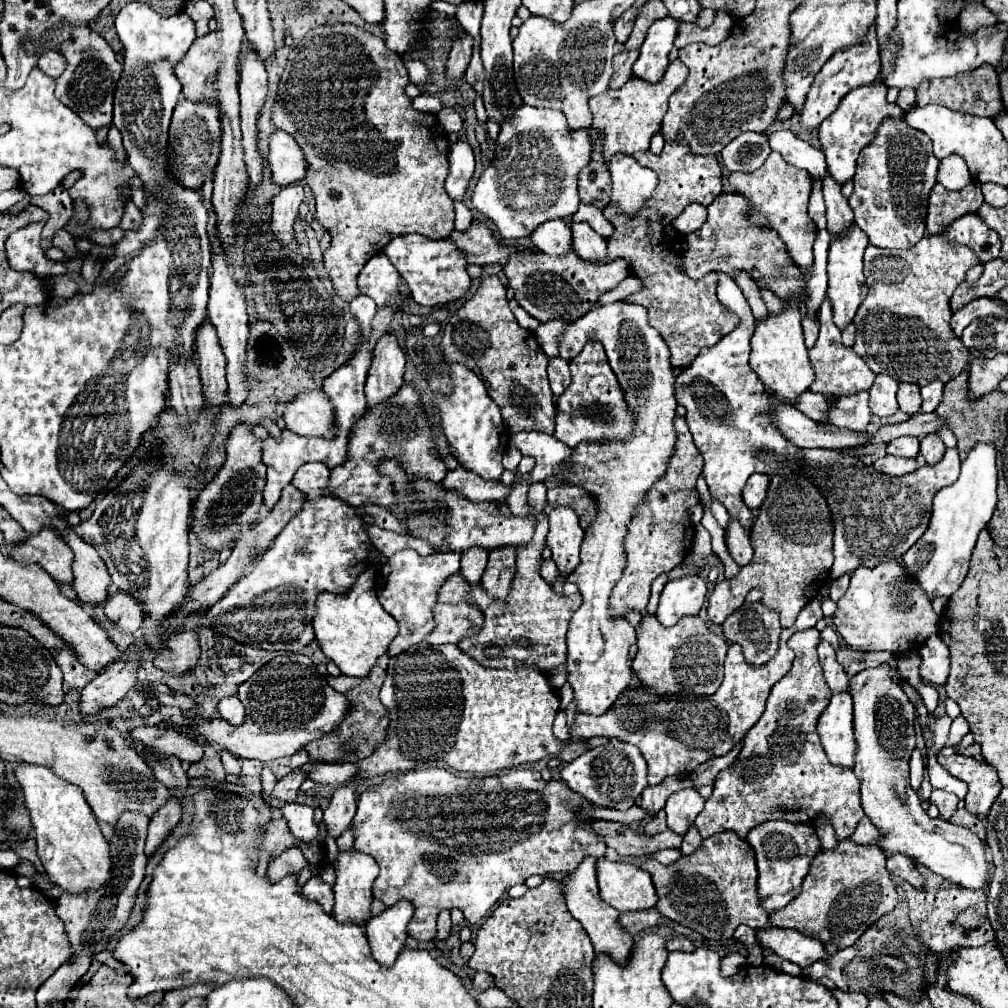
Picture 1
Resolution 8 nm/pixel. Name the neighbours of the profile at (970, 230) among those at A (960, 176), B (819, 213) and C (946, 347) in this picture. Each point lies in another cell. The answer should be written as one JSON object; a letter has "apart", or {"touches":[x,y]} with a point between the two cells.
{"A":"apart","B":"apart","C":{"touches":[961,245]}}

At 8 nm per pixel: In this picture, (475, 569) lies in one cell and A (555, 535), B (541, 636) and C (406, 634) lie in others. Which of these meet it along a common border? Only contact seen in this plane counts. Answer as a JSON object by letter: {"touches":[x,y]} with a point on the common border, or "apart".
{"A":"apart","B":{"touches":[467,580]},"C":{"touches":[460,561]}}

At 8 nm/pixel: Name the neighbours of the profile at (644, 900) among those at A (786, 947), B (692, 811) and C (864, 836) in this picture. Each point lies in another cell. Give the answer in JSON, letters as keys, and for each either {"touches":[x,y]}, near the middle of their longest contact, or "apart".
{"A":"apart","B":"apart","C":"apart"}

